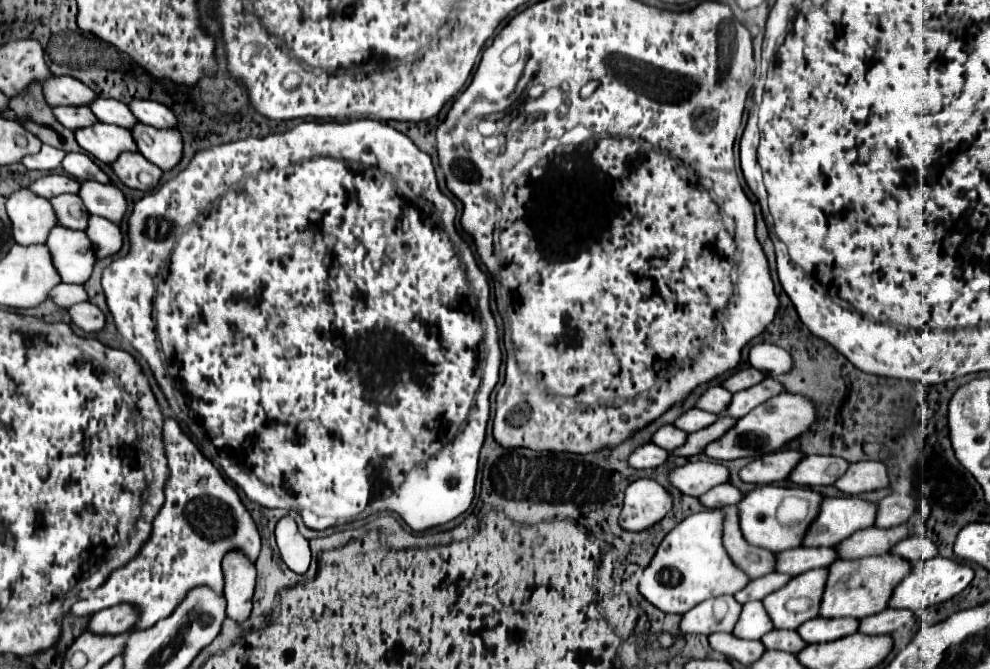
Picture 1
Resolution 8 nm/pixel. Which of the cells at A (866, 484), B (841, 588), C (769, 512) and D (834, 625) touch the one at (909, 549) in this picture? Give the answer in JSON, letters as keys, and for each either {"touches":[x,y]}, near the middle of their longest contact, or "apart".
{"A":"apart","B":{"touches":[900,556]},"C":"apart","D":"apart"}

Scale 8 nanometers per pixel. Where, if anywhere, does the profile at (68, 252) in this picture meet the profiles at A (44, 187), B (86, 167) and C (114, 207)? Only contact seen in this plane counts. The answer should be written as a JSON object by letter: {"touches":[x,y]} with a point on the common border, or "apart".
{"A":"apart","B":"apart","C":"apart"}

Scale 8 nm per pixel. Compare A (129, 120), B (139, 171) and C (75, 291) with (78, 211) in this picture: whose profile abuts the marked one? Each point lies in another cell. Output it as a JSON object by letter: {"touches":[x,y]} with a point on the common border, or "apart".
{"A":"apart","B":"apart","C":"apart"}

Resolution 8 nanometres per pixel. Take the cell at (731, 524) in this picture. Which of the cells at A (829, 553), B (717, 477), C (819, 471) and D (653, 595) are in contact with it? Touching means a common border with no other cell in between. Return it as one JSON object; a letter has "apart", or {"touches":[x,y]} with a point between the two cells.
{"A":{"touches":[776,561]},"B":"apart","C":"apart","D":{"touches":[727,551]}}

